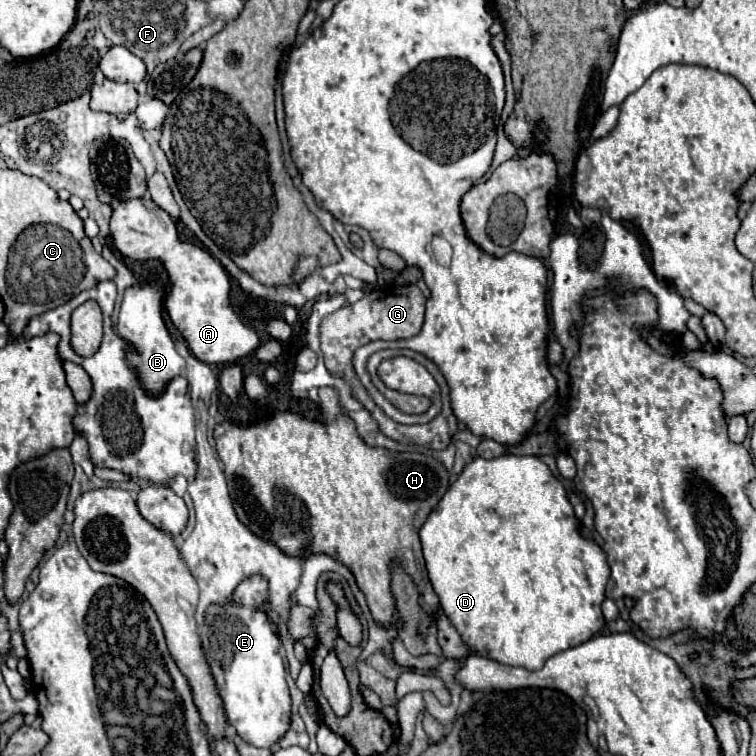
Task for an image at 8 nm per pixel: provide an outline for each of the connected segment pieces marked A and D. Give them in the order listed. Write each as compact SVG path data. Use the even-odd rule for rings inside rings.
M142 197L136 201L124 201L118 205L118 209L112 213L110 219L110 233L114 239L116 249L134 261L150 261L150 259L160 259L166 275L168 275L168 287L166 297L164 297L164 307L174 323L174 327L182 333L182 337L188 343L188 349L204 363L210 365L220 365L220 363L234 363L240 357L250 355L258 347L258 335L246 327L240 317L234 313L232 303L230 303L230 279L224 267L206 251L206 249L196 246L191 242L180 241L178 239L177 225L164 213L150 197Z
M502 455L496 459L482 459L476 457L472 459L460 477L448 487L440 503L432 509L424 525L420 527L420 541L422 541L422 551L424 551L424 561L426 561L426 571L430 577L430 583L440 599L442 611L450 619L450 623L456 627L456 631L462 635L462 639L480 655L504 665L524 665L526 669L540 669L544 661L564 649L576 647L590 637L594 637L602 627L604 627L604 615L602 615L602 601L606 599L604 589L610 577L610 567L608 567L608 557L604 549L594 541L586 539L580 531L580 521L574 515L572 505L568 505L568 495L564 485L552 475L548 465L534 457L534 455Z

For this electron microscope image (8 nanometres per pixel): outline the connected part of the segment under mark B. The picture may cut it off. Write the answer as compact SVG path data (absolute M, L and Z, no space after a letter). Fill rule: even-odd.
M154 281L146 285L134 285L126 289L124 301L120 307L120 319L118 319L118 335L128 341L128 351L126 351L126 361L138 375L140 387L150 395L150 397L160 397L168 383L176 379L184 367L186 361L180 357L180 353L174 349L174 343L168 335L168 329L162 319L162 295L164 295L164 285Z

